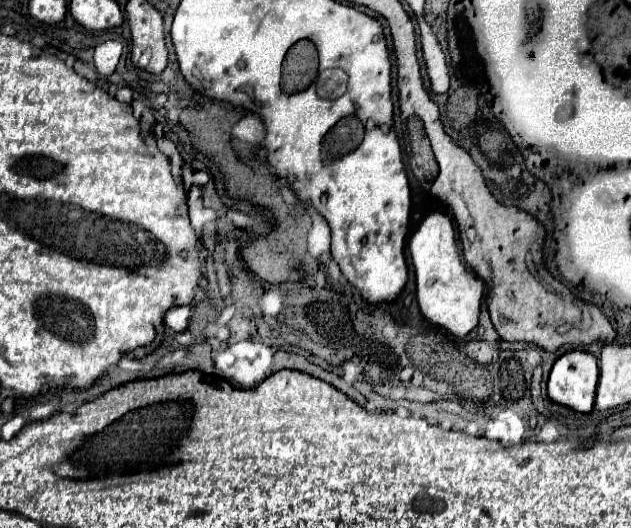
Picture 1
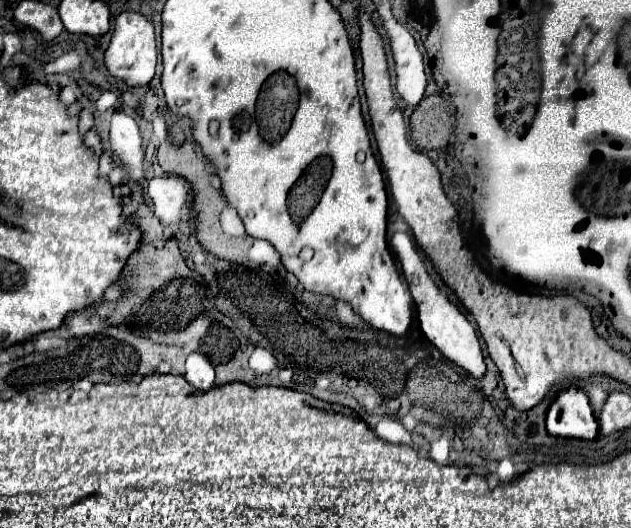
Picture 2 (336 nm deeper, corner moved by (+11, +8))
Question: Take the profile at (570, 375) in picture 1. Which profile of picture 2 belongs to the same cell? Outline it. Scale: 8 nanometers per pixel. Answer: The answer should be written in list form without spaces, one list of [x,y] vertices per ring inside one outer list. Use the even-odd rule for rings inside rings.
[[[577,386],[563,388],[547,410],[547,432],[563,438],[593,440],[597,436],[597,420],[585,390]]]

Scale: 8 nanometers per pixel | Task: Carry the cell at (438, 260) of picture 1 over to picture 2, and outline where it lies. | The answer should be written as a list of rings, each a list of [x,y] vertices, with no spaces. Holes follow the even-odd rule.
[[[397,232],[391,238],[391,244],[397,252],[397,260],[401,264],[403,276],[409,284],[409,292],[413,296],[413,302],[417,306],[417,318],[421,324],[423,334],[427,336],[427,340],[431,344],[435,344],[449,360],[453,360],[455,364],[463,366],[469,374],[473,376],[483,376],[485,372],[485,362],[483,362],[483,354],[481,354],[481,346],[479,346],[479,338],[475,334],[473,324],[465,318],[465,314],[457,308],[455,302],[449,300],[449,296],[435,284],[435,280],[431,278],[431,274],[427,272],[425,266],[425,256],[421,252],[421,248],[413,242],[413,238],[405,232]]]

